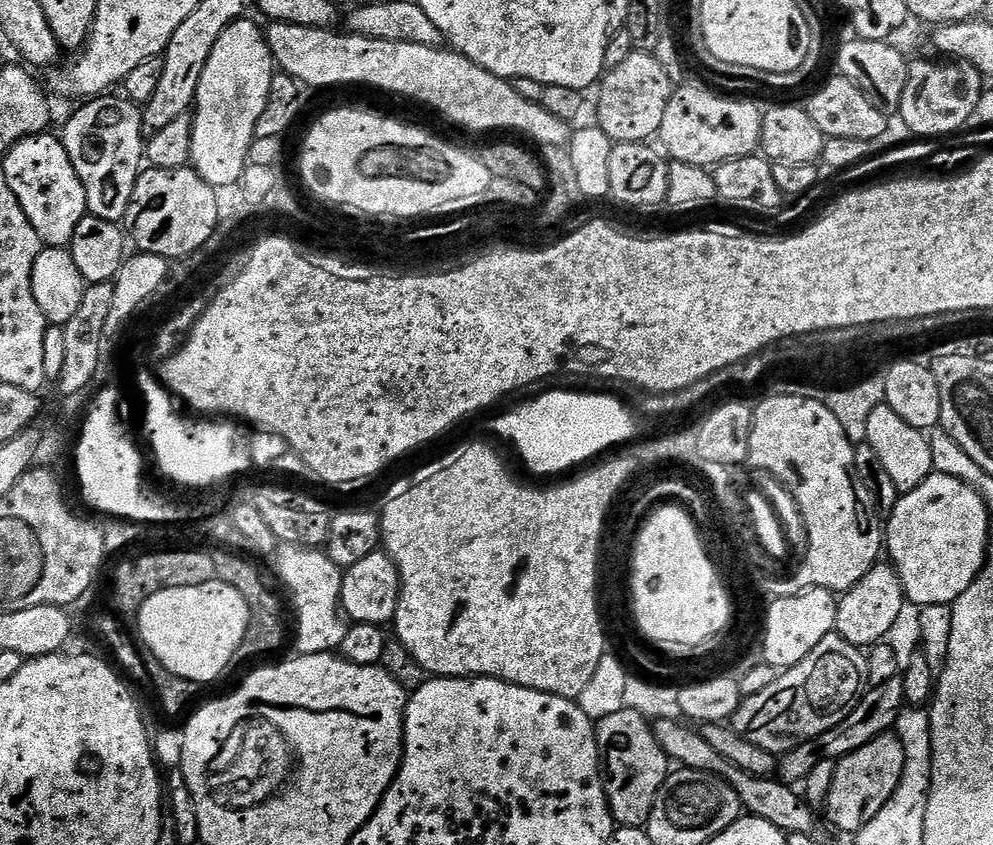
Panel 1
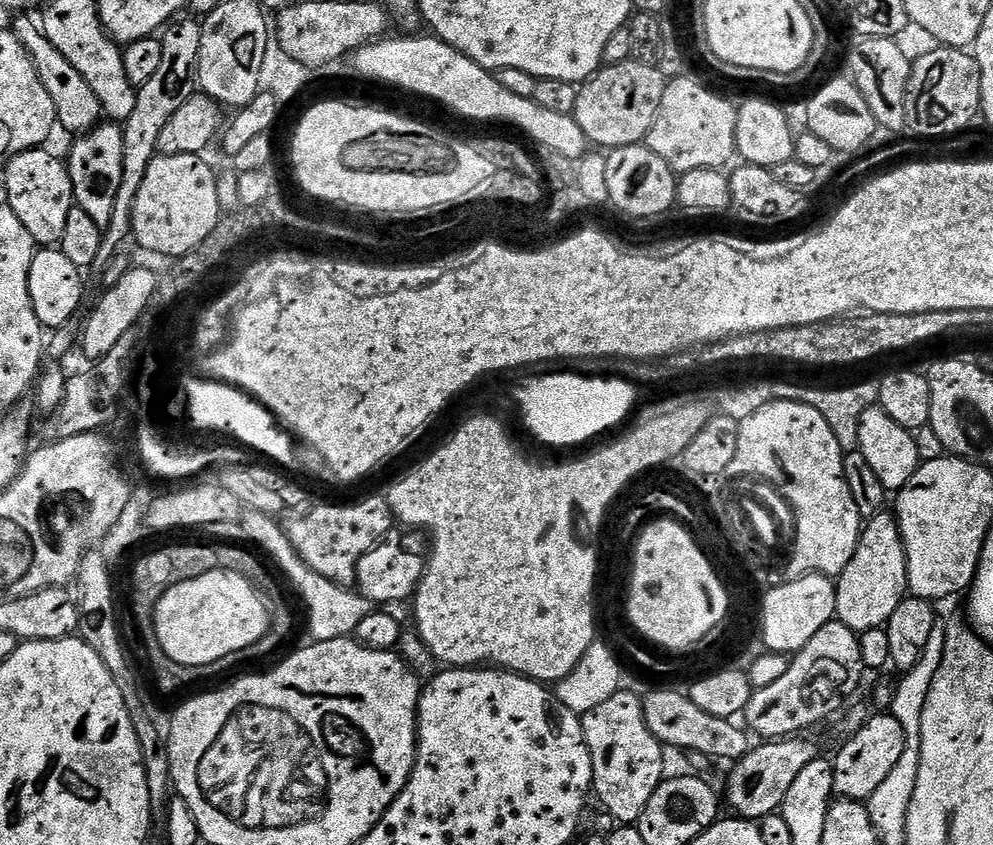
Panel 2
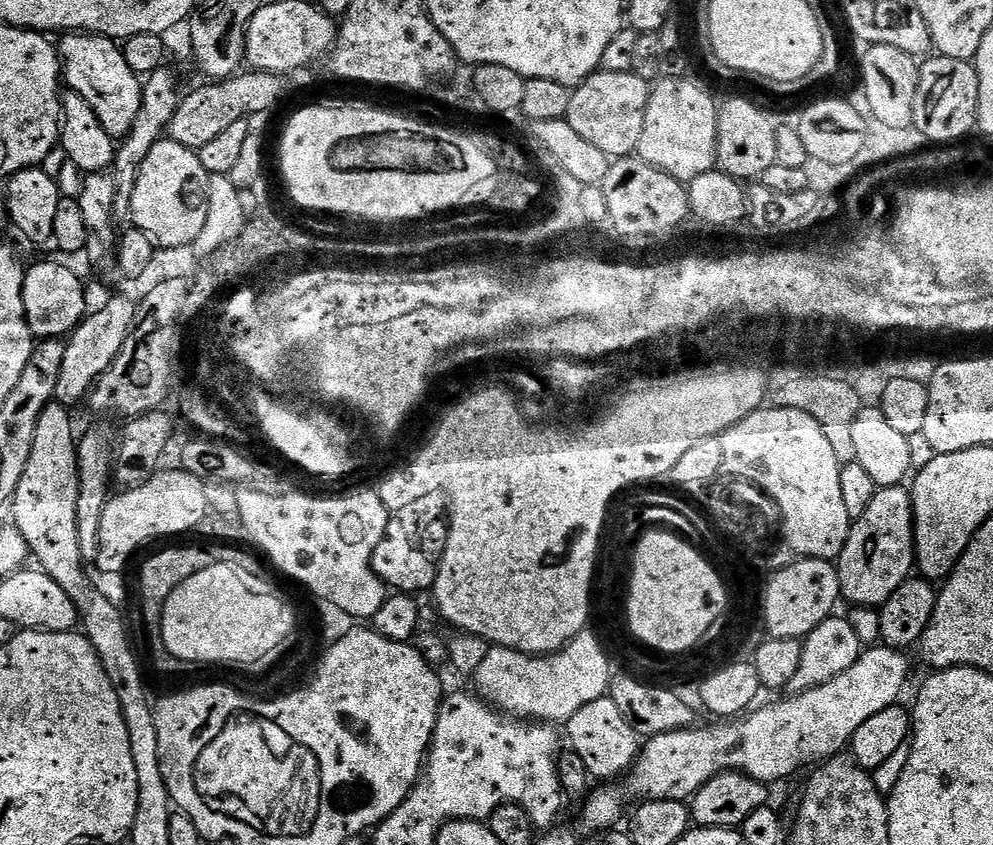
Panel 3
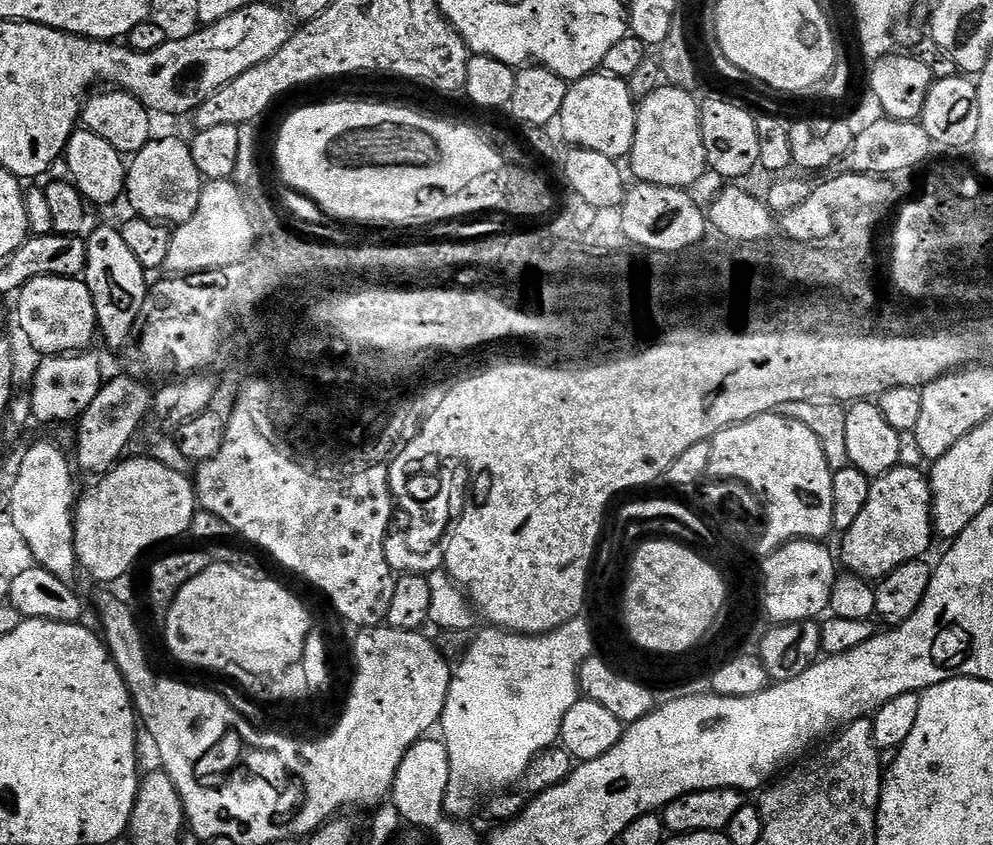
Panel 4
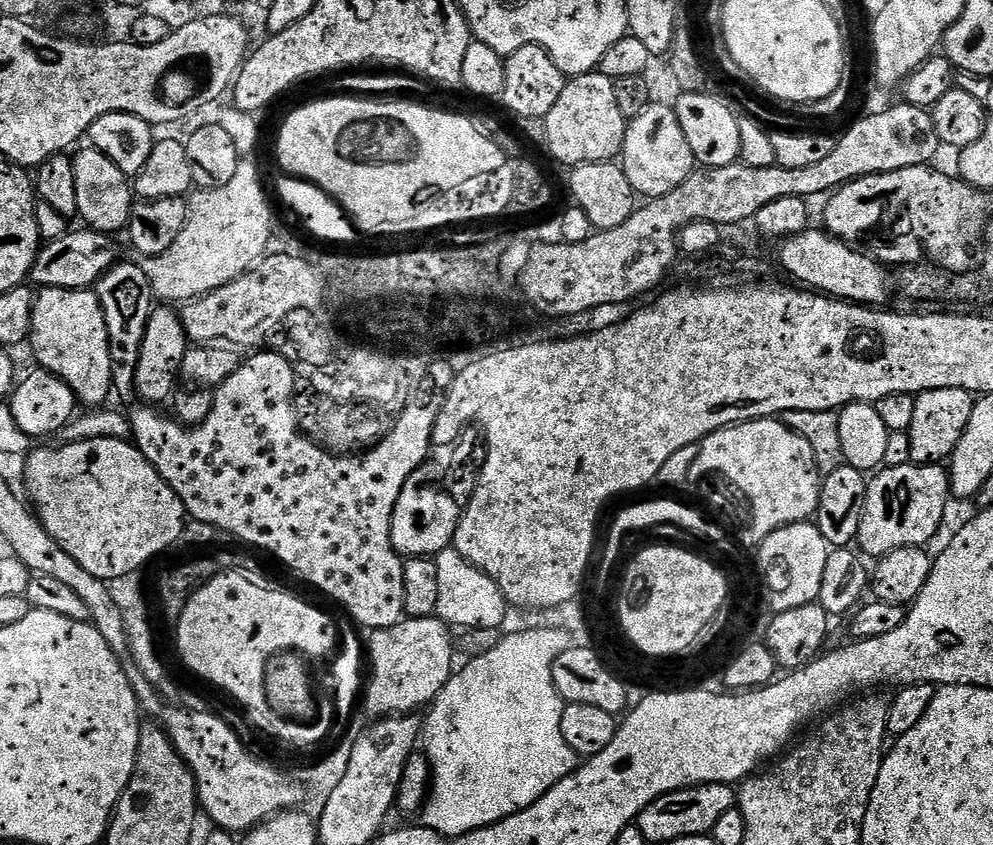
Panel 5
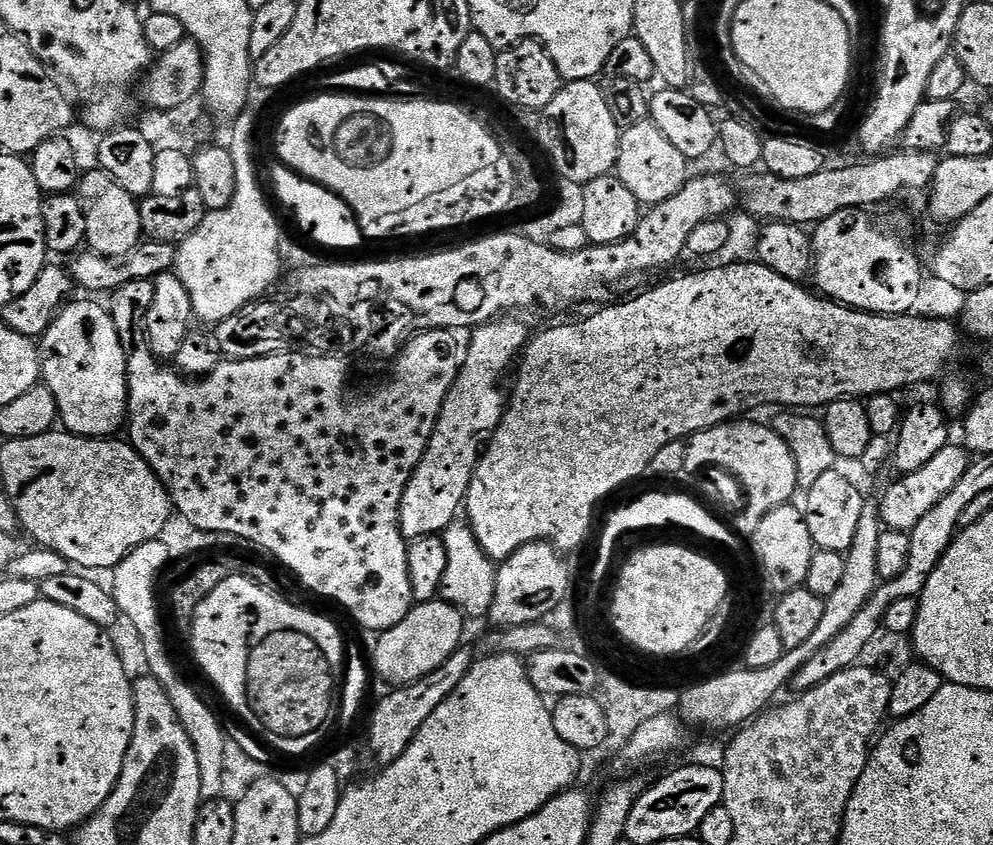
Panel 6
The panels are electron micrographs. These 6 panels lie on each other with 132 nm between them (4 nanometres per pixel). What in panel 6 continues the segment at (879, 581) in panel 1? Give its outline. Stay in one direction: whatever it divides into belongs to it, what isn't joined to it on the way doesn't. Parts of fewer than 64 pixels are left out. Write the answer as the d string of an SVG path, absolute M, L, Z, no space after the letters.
M949 442L942 450L938 450L938 454L934 454L934 458L930 458L930 462L926 462L926 466L901 475L901 480L894 481L880 500L878 513L883 527L911 533L912 528L918 526L918 522L922 522L922 518L926 518L926 514L930 514L930 510L934 510L934 506L938 506L938 502L942 502L942 498L954 490L954 486L958 486L958 481L962 474L966 474L972 461L973 457L963 443Z

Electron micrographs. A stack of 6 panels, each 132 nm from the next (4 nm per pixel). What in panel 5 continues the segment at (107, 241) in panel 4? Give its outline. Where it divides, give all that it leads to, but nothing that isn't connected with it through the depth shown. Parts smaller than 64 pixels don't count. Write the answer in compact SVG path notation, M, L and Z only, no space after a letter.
M118 262L94 285L96 297L100 299L106 318L110 358L112 359L112 382L117 393L133 391L136 367L140 357L140 343L154 307L152 287L143 267L139 263L124 263Z

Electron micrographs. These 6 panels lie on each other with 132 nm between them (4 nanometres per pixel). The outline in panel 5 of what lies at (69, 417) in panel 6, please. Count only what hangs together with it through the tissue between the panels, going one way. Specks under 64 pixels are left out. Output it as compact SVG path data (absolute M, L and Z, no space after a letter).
M40 288L32 311L30 345L41 369L52 372L72 387L77 401L84 406L105 403L113 391L112 359L106 318L95 291L79 288Z

